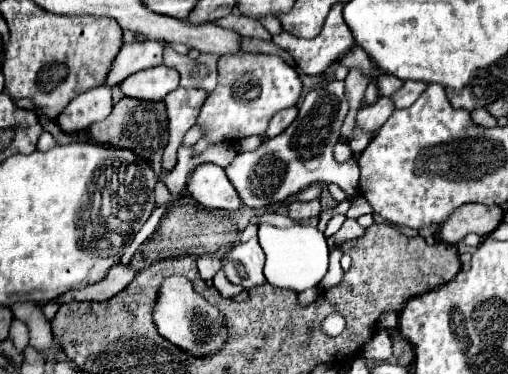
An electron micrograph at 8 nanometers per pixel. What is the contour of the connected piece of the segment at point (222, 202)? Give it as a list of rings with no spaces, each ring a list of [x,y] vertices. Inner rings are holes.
[[[215,163],[197,165],[187,177],[187,191],[197,203],[209,209],[233,211],[241,207],[241,199],[237,197],[237,191],[227,179],[223,167]]]

